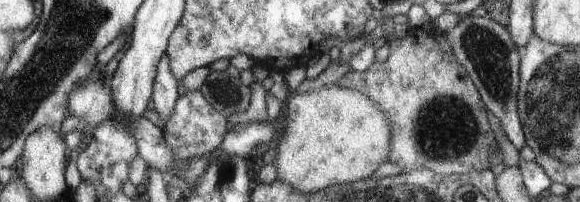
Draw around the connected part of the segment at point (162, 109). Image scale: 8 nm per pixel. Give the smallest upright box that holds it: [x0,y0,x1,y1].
[152,53,178,123]

